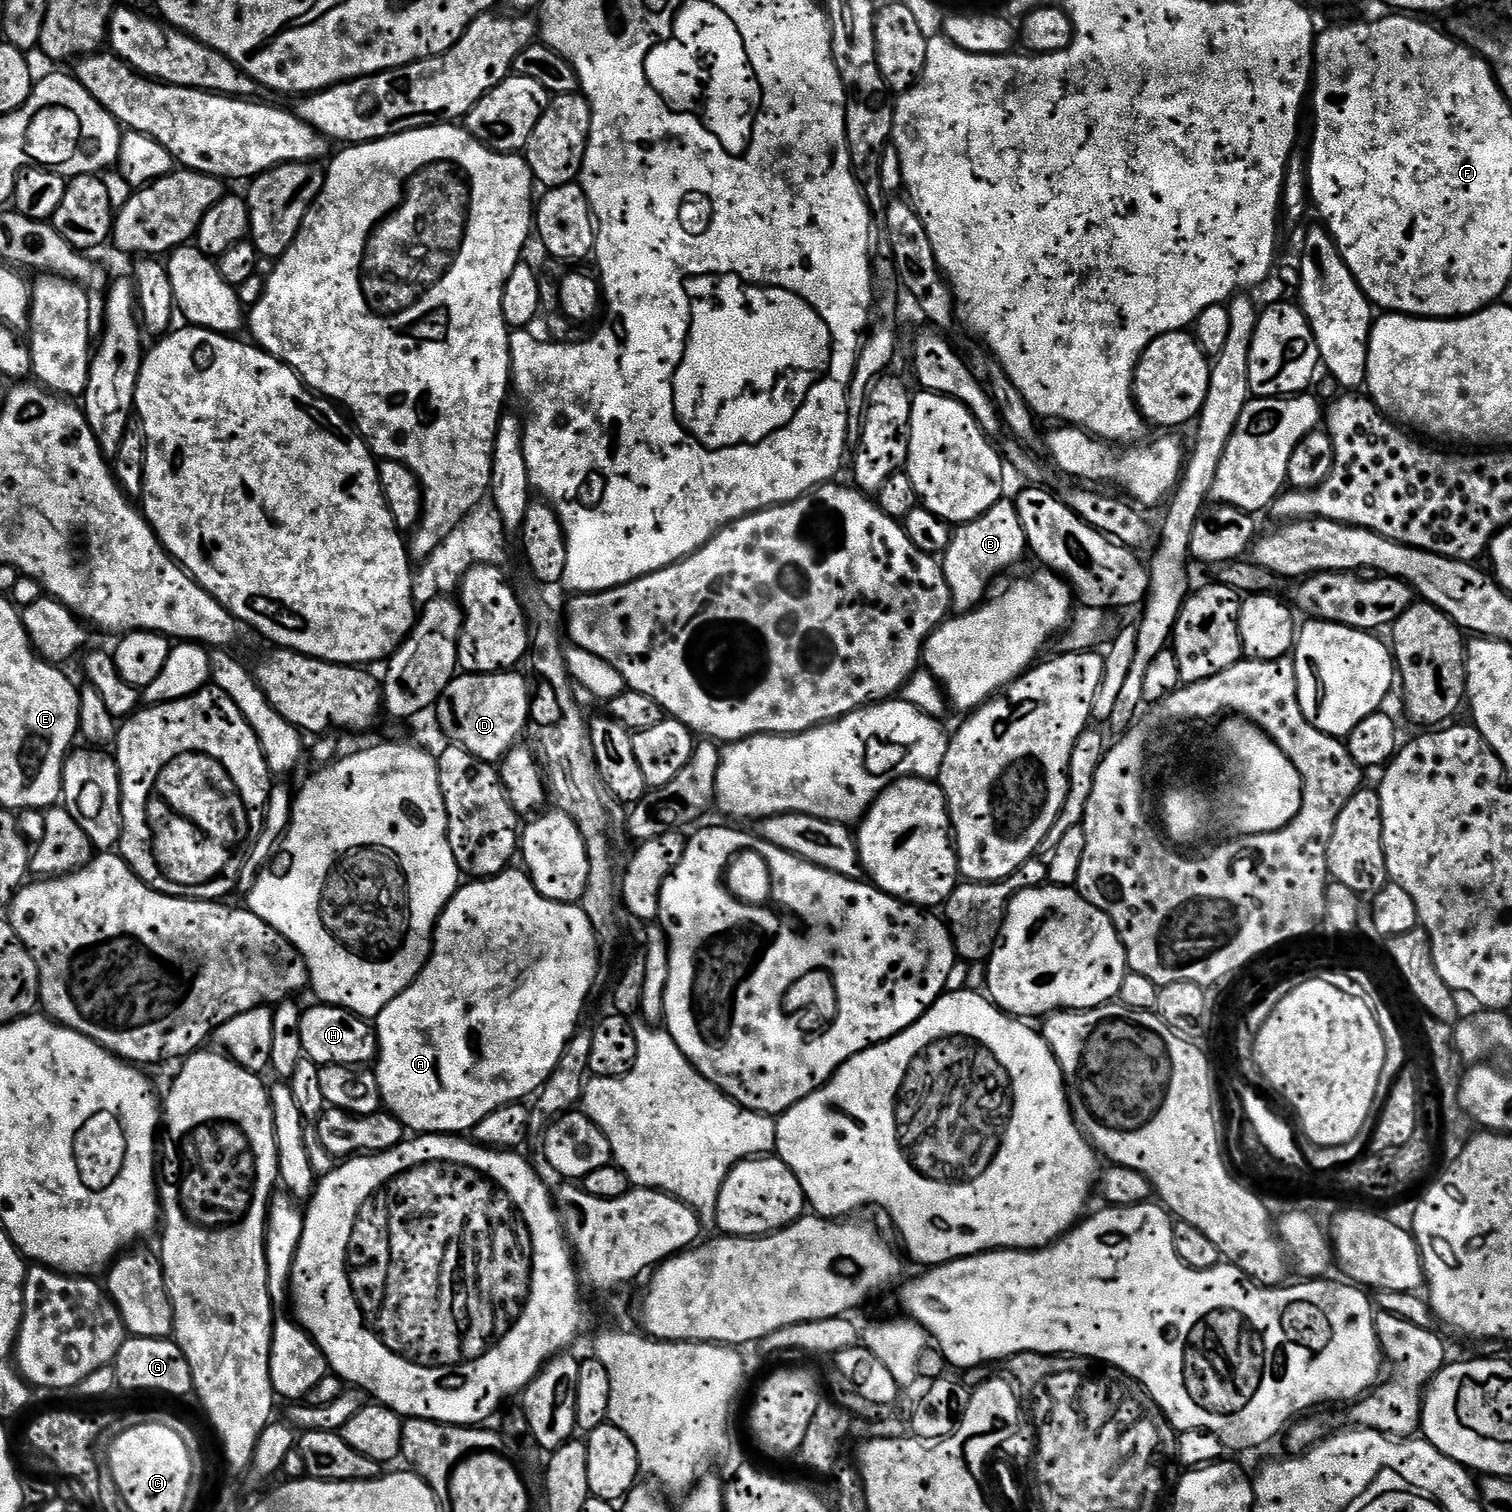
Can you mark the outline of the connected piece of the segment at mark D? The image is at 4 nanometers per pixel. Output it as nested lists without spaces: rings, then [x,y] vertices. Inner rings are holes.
[[[516,670],[470,672],[453,677],[434,707],[435,717],[440,720],[441,728],[451,743],[461,744],[463,748],[470,750],[470,754],[493,762],[503,761],[504,757],[521,743],[520,735],[530,728],[534,692],[529,681],[524,681],[518,673]]]

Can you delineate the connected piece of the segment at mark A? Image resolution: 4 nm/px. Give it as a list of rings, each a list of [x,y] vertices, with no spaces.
[[[509,867],[507,872],[499,872],[497,876],[476,878],[468,882],[472,884],[465,883],[457,888],[438,918],[435,932],[432,933],[432,952],[428,955],[426,966],[418,974],[415,982],[402,994],[398,994],[398,998],[394,998],[394,1002],[390,1002],[390,1006],[383,1008],[379,1016],[375,1017],[378,1051],[374,1071],[378,1078],[380,1098],[383,1107],[399,1118],[409,1133],[468,1134],[474,1126],[478,1126],[478,1122],[482,1122],[482,1118],[486,1118],[486,1114],[494,1114],[494,1110],[502,1106],[535,1097],[554,1074],[566,1046],[581,1027],[580,1015],[583,1014],[584,1003],[596,984],[596,971],[600,968],[600,960],[602,961],[602,949],[600,941],[596,939],[594,926],[580,904],[554,902],[538,894],[527,871],[517,868]]]

